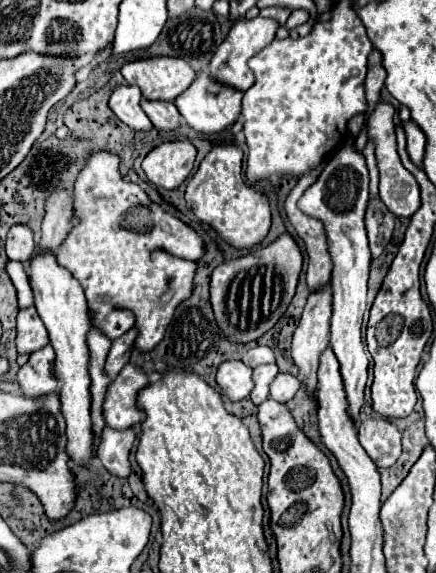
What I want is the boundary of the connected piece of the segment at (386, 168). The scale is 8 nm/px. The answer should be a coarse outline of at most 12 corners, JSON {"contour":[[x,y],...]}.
{"contour":[[379,101],[367,119],[375,143],[379,195],[411,217],[419,185],[397,155],[395,109]]}

